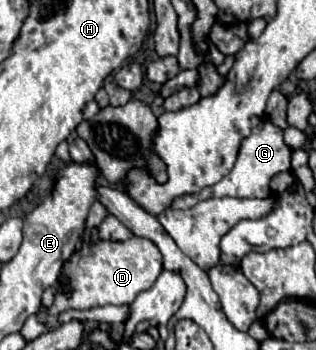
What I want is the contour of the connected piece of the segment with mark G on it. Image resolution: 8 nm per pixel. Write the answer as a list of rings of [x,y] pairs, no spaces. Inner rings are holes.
[[[261,122],[257,128],[253,128],[257,132],[253,132],[251,136],[247,136],[241,142],[239,148],[239,156],[237,162],[233,166],[233,170],[215,186],[206,187],[203,193],[185,195],[178,198],[178,209],[186,210],[197,204],[201,196],[204,198],[208,195],[208,199],[213,196],[237,196],[237,198],[269,198],[271,196],[271,188],[269,182],[275,174],[291,170],[291,148],[283,142],[283,130],[273,126],[271,122]]]

